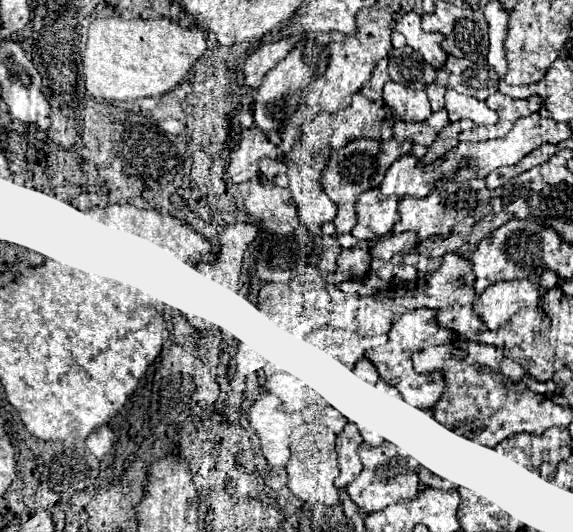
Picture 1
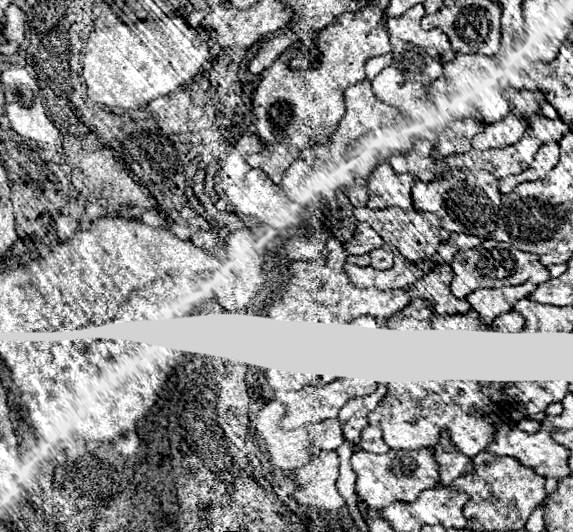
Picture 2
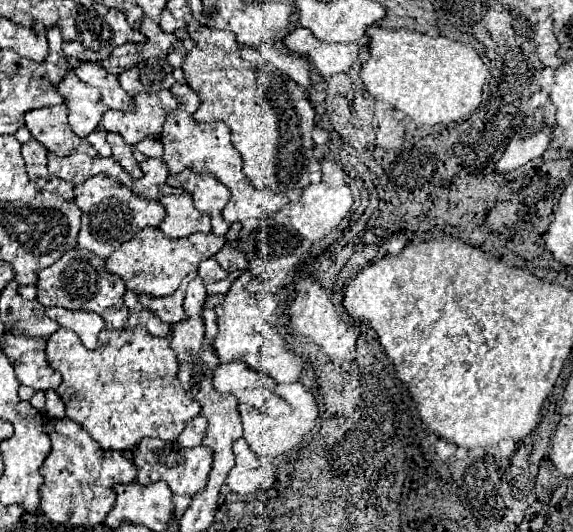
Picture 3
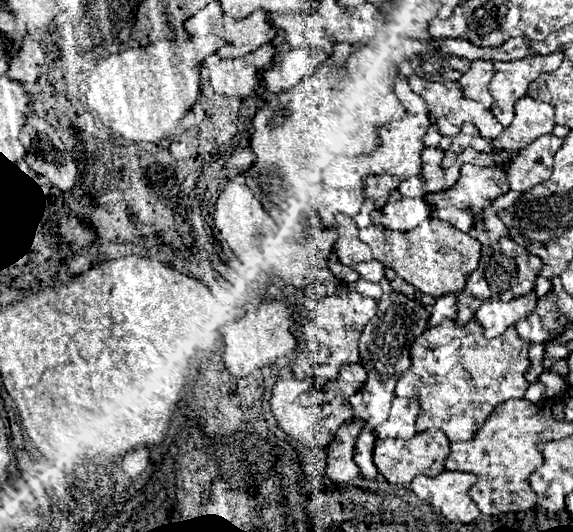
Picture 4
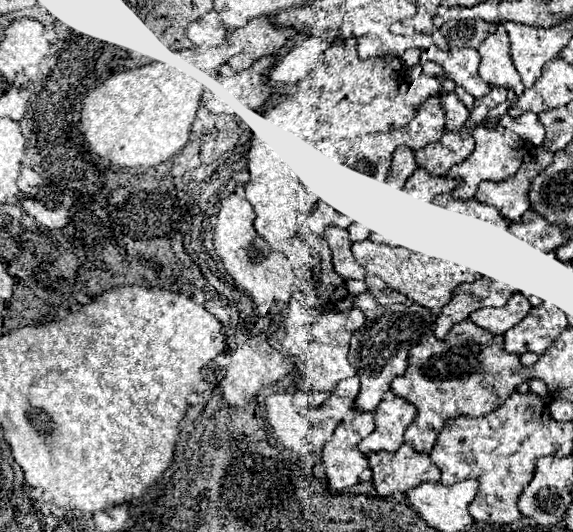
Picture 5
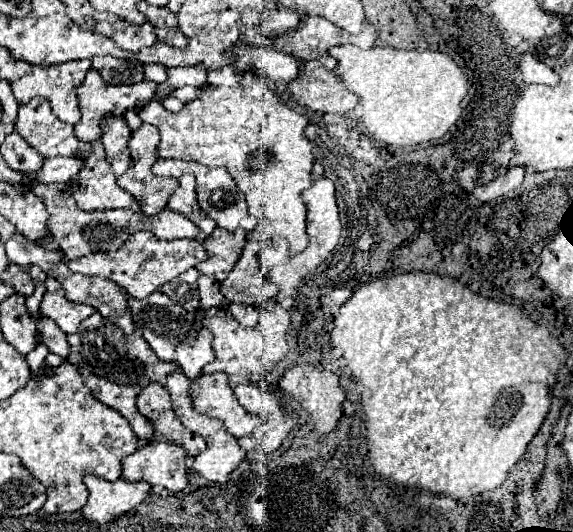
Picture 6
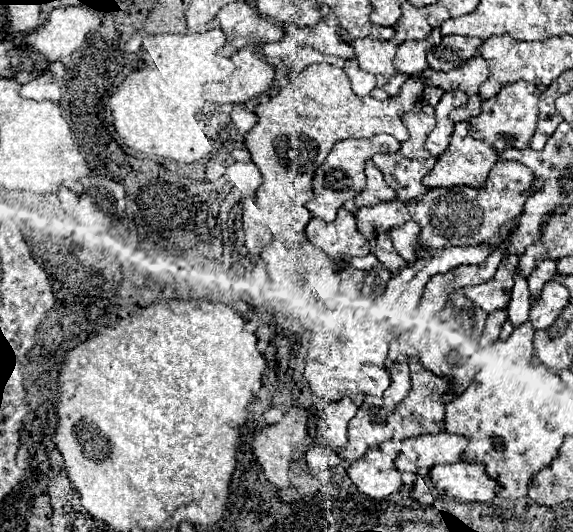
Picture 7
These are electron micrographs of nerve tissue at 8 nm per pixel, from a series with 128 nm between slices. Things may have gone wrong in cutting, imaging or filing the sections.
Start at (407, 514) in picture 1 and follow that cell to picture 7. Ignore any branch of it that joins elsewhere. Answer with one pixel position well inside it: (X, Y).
(469, 482)

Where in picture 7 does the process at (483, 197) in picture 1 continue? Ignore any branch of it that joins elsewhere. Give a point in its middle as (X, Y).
(466, 162)

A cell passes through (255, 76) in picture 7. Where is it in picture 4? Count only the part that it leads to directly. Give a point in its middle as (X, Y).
(233, 79)

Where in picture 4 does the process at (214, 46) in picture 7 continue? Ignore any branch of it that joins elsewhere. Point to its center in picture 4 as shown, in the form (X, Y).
(143, 94)

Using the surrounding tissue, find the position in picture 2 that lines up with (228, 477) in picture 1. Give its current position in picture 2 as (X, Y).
(226, 484)

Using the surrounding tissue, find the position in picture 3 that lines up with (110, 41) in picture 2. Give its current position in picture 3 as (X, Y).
(457, 48)

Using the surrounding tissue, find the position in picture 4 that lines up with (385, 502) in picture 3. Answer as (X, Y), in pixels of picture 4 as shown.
(193, 494)

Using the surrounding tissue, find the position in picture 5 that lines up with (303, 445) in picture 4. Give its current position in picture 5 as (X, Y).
(293, 455)

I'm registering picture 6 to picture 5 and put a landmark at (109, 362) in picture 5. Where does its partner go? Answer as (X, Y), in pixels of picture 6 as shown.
(448, 335)

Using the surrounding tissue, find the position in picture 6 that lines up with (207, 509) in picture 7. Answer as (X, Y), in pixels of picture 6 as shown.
(381, 491)

